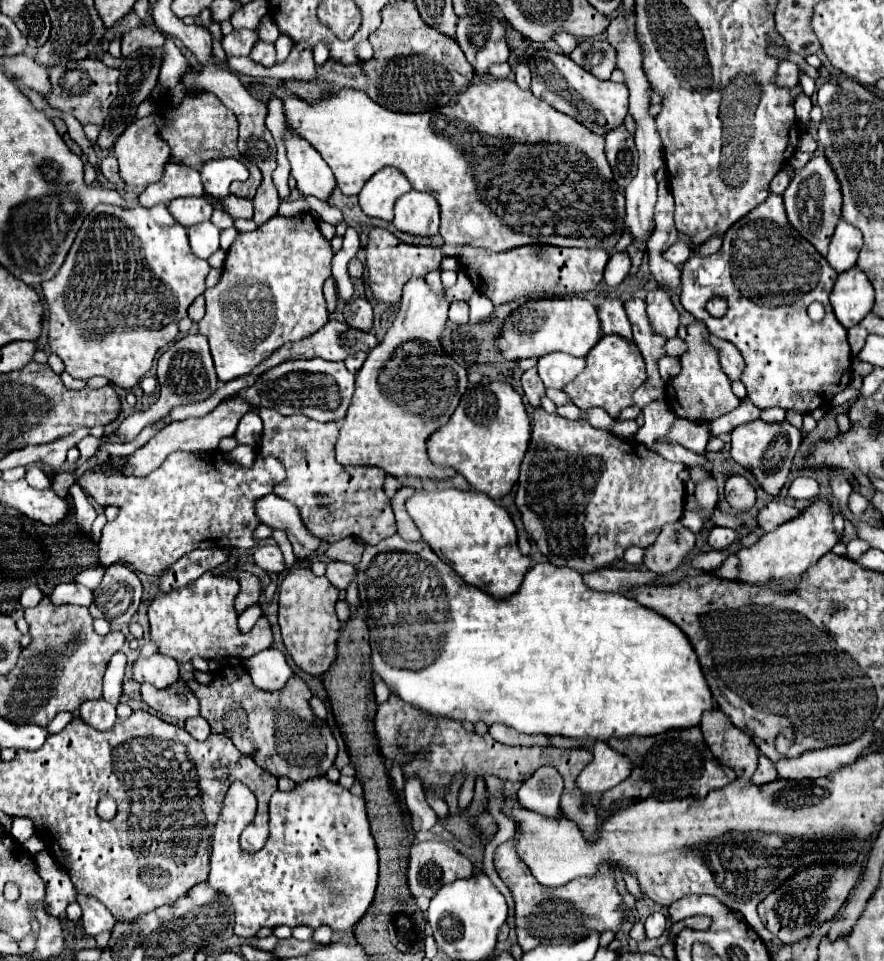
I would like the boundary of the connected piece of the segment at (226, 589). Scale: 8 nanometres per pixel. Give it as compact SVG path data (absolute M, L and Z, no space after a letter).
M206 571L200 579L186 585L184 589L176 589L172 593L156 595L156 599L148 607L148 619L150 619L152 639L158 643L158 651L174 657L178 663L190 663L194 657L202 657L206 661L226 657L226 655L248 659L248 657L268 649L272 643L272 631L270 631L270 623L264 615L256 621L256 625L248 633L242 633L238 629L238 613L234 609L234 597L236 595L238 595L238 579L234 579L234 577L230 579L230 577L218 575L214 571Z

